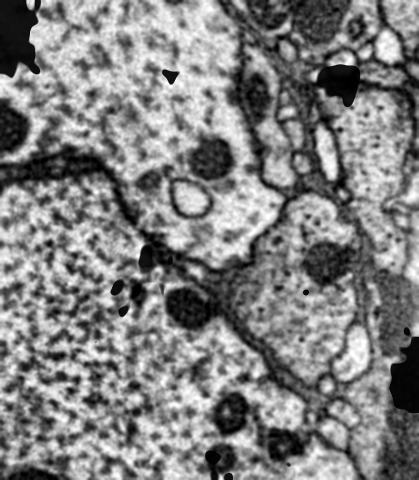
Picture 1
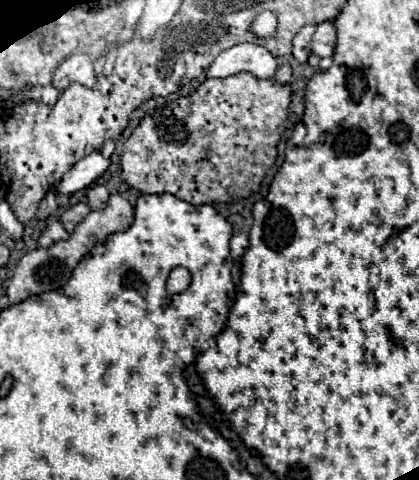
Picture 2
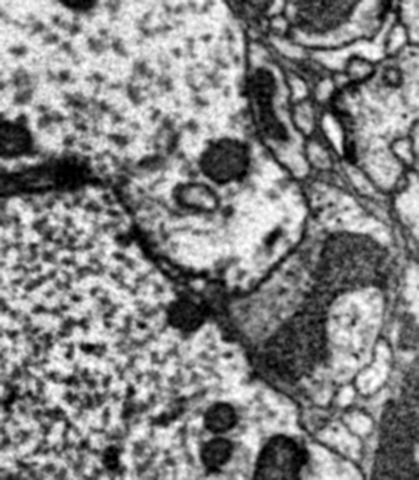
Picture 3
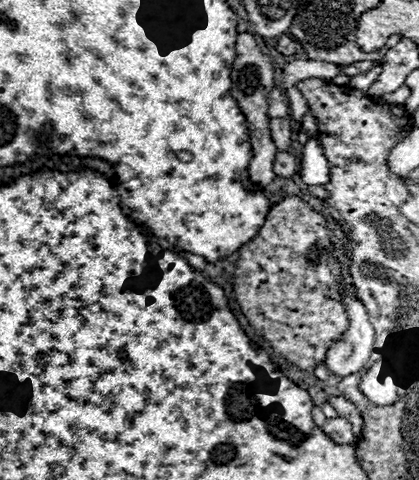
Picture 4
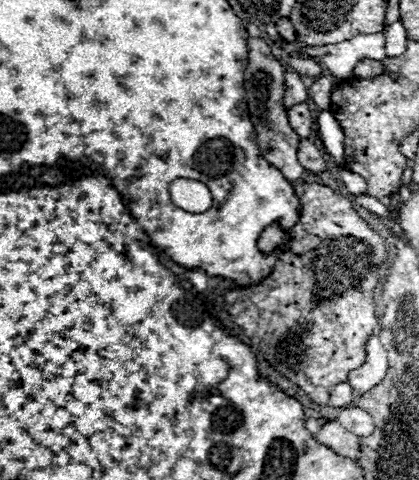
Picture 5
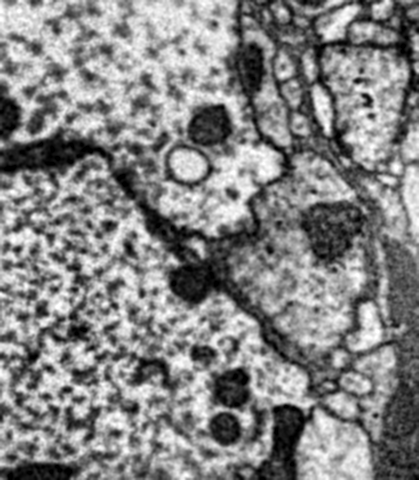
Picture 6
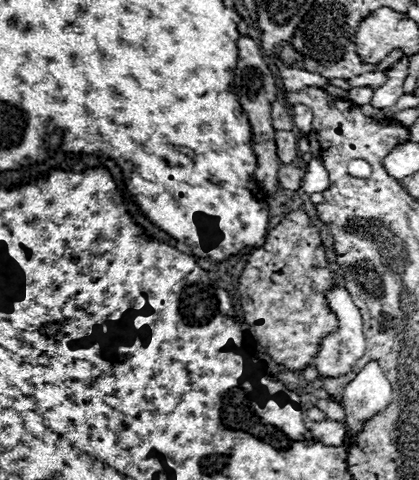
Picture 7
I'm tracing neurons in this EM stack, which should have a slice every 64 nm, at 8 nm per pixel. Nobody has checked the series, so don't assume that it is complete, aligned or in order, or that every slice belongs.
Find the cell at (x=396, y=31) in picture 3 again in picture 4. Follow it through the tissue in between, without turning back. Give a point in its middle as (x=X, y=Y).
(x=404, y=59)

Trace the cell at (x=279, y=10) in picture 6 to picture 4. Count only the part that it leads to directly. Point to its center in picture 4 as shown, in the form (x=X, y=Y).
(x=286, y=45)

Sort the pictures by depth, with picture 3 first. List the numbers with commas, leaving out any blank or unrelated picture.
3, 5, 6, 1, 2, 4, 7

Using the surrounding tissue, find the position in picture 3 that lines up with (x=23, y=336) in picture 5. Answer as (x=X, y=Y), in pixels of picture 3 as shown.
(x=24, y=332)

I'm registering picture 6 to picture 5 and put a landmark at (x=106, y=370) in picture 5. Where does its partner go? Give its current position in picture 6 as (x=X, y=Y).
(x=111, y=347)

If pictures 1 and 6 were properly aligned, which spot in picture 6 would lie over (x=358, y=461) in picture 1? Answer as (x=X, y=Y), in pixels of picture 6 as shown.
(x=366, y=427)

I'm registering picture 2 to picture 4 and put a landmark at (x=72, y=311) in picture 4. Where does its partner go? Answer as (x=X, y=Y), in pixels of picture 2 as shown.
(x=333, y=328)

